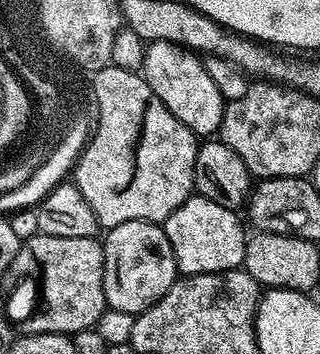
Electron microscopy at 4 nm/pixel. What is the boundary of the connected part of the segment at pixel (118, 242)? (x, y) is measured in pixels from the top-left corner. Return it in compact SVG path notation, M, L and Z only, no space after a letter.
M125 221L110 228L106 234L102 236L101 242L107 306L121 309L121 313L140 315L145 309L157 305L165 293L169 293L180 274L175 264L173 245L169 245L169 237L163 232L162 226L149 221Z

